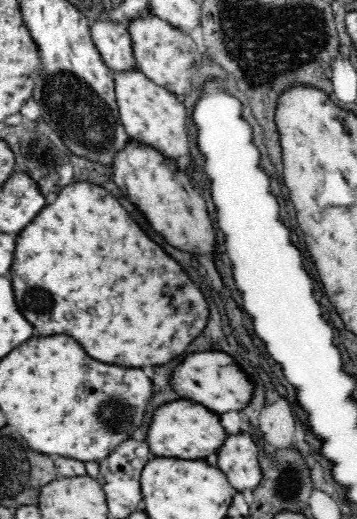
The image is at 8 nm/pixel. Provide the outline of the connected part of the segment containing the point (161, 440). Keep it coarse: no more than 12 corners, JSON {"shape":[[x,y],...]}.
{"shape":[[194,401],[164,405],[148,445],[154,455],[202,461],[228,433]]}

